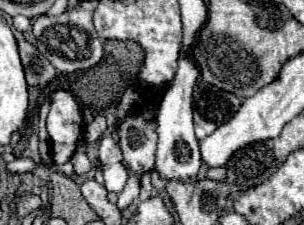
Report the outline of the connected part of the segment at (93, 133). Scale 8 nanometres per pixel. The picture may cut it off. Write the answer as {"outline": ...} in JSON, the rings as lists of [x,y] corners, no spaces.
{"outline":[[[102,115],[94,117],[94,121],[86,125],[86,137],[84,137],[86,143],[96,143],[104,135],[104,131],[106,131],[106,119]]]}

